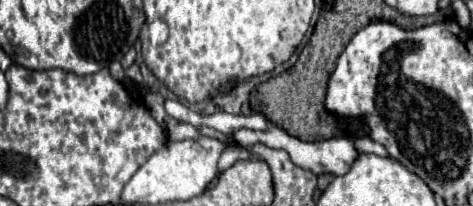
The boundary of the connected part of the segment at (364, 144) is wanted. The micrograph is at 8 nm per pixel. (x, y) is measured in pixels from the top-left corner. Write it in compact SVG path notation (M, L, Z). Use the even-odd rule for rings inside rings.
M360 138L360 140L356 140L356 148L358 148L358 152L364 152L364 154L376 154L376 156L390 158L388 150L386 150L382 144L378 144L378 142L370 140L370 138Z

